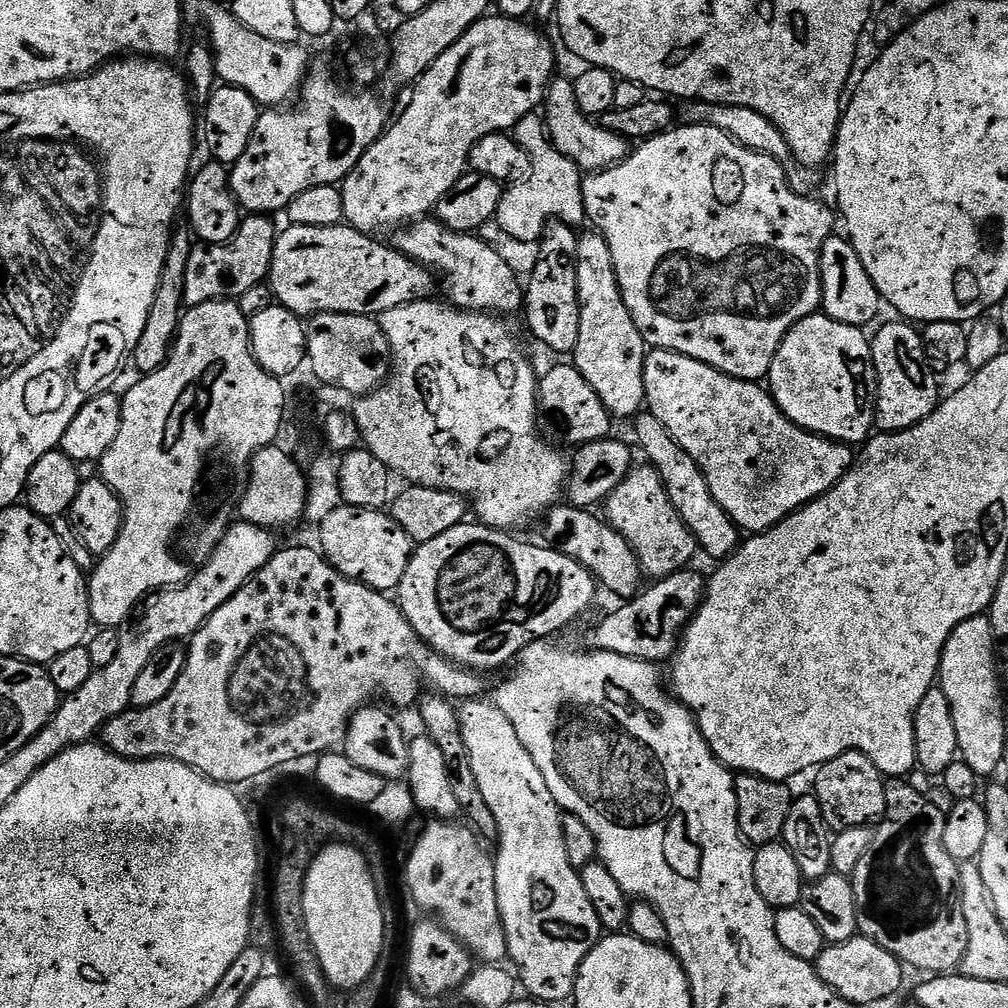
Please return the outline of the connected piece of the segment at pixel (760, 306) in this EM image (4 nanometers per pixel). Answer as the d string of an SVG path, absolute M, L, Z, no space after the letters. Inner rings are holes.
M688 122L685 125L685 128L673 126L657 136L639 141L620 164L585 175L582 186L584 215L587 223L604 236L610 246L620 293L649 349L689 356L735 380L760 382L767 377L774 354L778 354L778 346L782 346L786 334L799 320L813 315L821 307L820 251L826 238L834 232L832 212L826 205L819 204L816 198L795 192L782 166L773 156L742 146L734 137L709 124Z

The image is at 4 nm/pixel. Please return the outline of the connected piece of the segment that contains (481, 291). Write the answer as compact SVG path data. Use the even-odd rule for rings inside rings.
M420 218L411 225L399 229L400 232L394 241L396 251L403 252L405 256L411 256L418 264L423 264L425 268L433 273L442 275L448 279L448 296L455 307L467 308L470 312L487 310L492 314L505 314L504 312L519 313L524 307L525 289L522 287L522 280L516 277L514 269L508 265L508 260L496 248L491 248L481 237L467 232L455 232L440 223L435 218Z

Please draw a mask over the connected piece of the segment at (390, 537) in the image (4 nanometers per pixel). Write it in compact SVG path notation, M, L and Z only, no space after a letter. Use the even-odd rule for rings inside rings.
M347 506L333 508L336 509L326 513L320 524L318 548L324 559L346 578L357 580L375 592L395 593L412 557L413 540L397 526L396 519L387 511Z

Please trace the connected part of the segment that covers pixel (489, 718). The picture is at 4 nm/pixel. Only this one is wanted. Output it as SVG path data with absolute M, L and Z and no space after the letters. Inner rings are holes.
M484 698L465 700L458 711L464 752L468 755L470 770L474 770L474 778L478 778L478 790L482 790L482 798L494 816L496 836L500 840L500 849L494 852L496 893L506 934L508 960L516 963L515 971L523 991L525 988L531 999L542 1000L545 1005L552 1006L575 993L576 976L582 962L602 938L600 919L590 898L586 898L586 890L582 890L579 871L566 855L562 810L550 794L542 772L534 766L534 758L530 758L526 746L518 742L518 734L514 734L510 720L496 708L495 703L488 701L487 704Z

